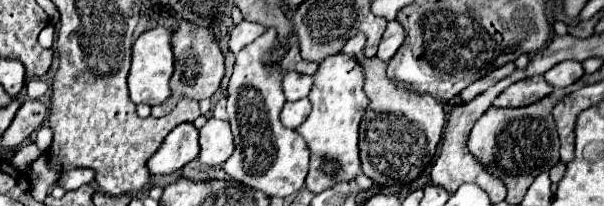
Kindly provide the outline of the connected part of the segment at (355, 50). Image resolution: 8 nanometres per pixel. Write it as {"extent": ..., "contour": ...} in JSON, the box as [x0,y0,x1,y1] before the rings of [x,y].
{"extent":[344,34,446,186],"contour":[[[356,34],[344,46],[344,54],[356,58],[366,68],[364,92],[370,96],[366,120],[360,132],[360,160],[362,172],[380,186],[406,186],[414,182],[424,168],[434,160],[436,146],[446,124],[444,106],[434,98],[418,98],[406,88],[394,86],[386,76],[386,62],[364,56],[366,36]]]}

